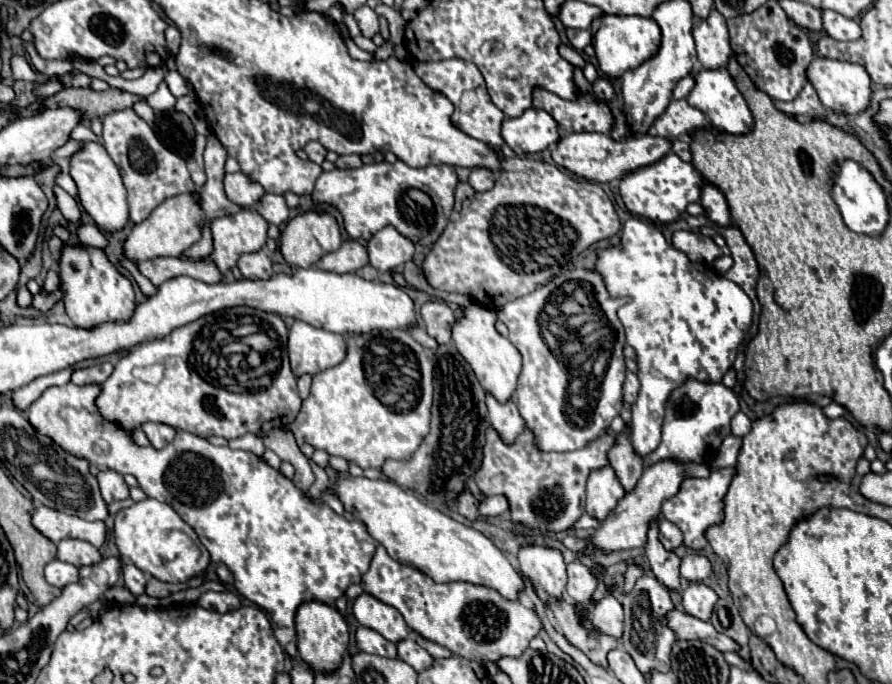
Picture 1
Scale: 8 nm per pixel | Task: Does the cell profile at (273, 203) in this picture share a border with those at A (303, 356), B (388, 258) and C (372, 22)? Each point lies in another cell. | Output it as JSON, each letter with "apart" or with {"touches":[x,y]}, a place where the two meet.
{"A":"apart","B":"apart","C":"apart"}

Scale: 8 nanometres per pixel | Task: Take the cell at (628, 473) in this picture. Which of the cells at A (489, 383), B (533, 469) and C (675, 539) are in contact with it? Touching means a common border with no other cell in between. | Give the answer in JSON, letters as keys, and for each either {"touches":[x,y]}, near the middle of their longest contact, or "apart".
{"A":"apart","B":{"touches":[610,450]},"C":"apart"}

